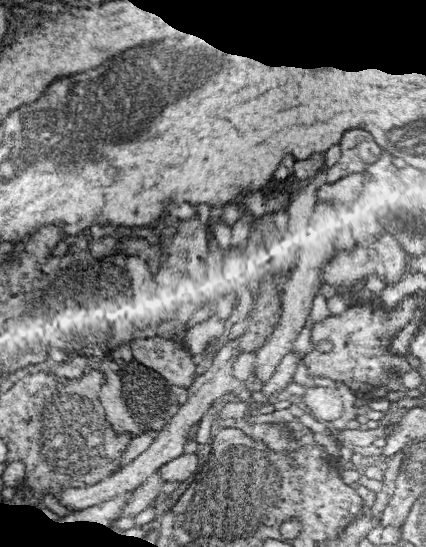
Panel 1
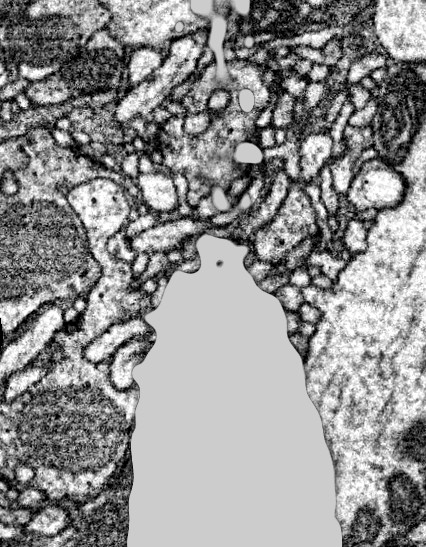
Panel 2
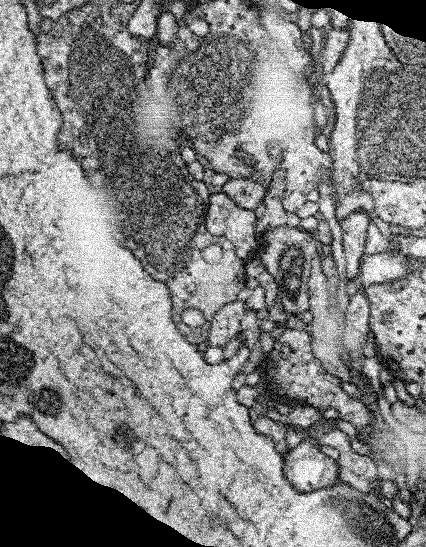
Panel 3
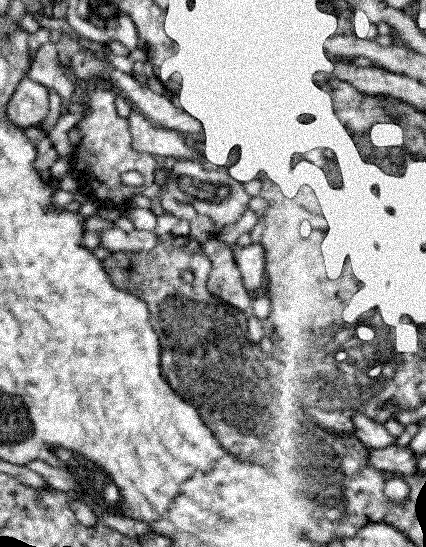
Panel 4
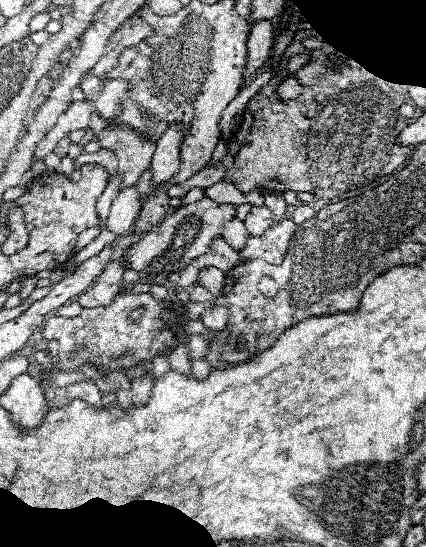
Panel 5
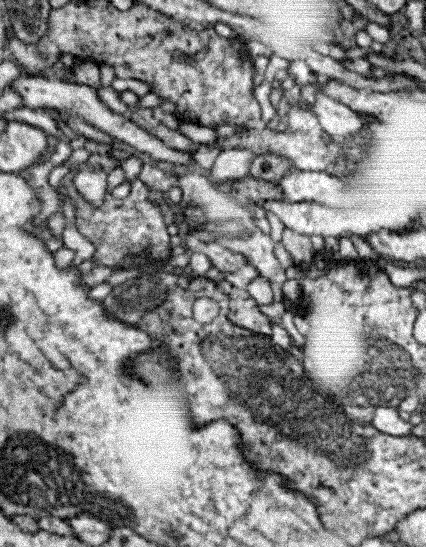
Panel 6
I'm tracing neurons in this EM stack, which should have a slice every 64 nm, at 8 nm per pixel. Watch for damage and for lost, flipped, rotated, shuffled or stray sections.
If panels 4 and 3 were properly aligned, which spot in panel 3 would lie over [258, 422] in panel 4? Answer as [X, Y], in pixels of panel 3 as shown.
[110, 136]

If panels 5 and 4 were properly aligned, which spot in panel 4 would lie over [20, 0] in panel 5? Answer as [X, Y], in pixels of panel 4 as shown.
[400, 5]

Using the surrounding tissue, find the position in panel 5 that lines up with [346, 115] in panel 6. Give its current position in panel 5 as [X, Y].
[122, 85]

